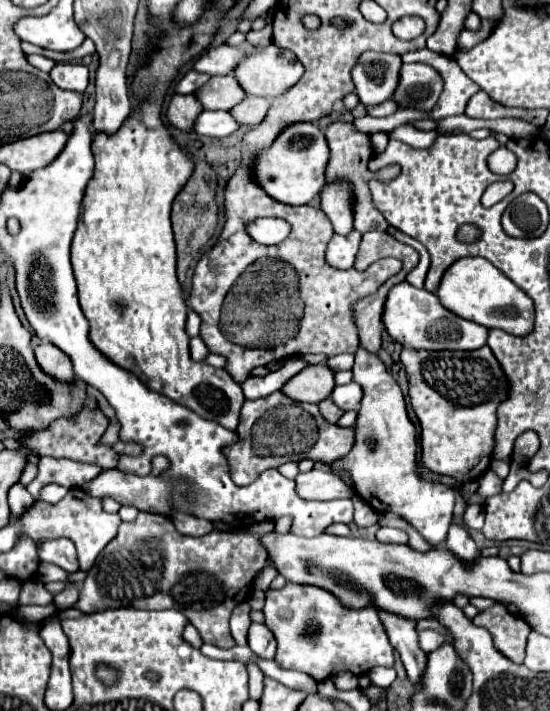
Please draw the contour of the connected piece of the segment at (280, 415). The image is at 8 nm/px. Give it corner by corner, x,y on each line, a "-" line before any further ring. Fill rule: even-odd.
273,392
269,398
263,400
245,400
237,434
239,442
235,446
229,446
225,452
231,470
231,480
237,486
251,484
267,468
279,468
285,462
301,462
303,458
331,466
335,460
341,460
345,454
349,454
355,438
353,428
343,428
325,422
317,404
293,402
283,392

